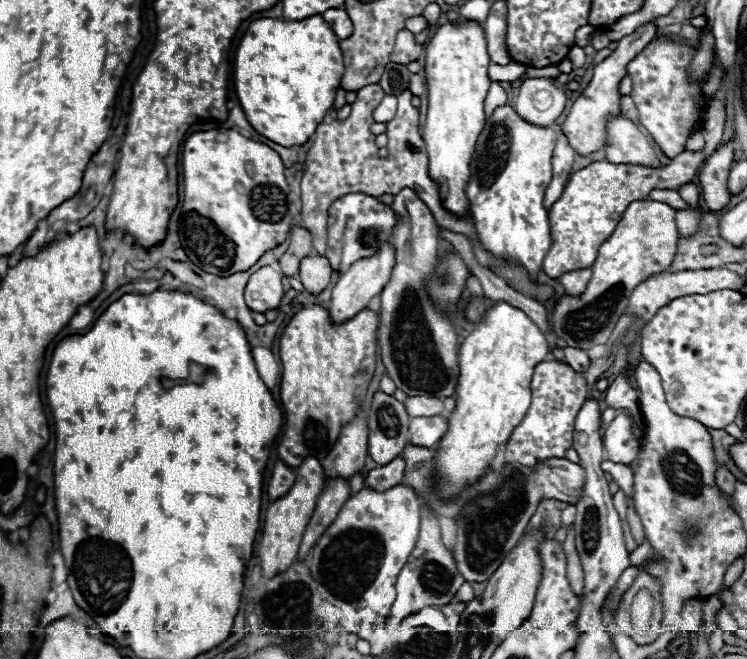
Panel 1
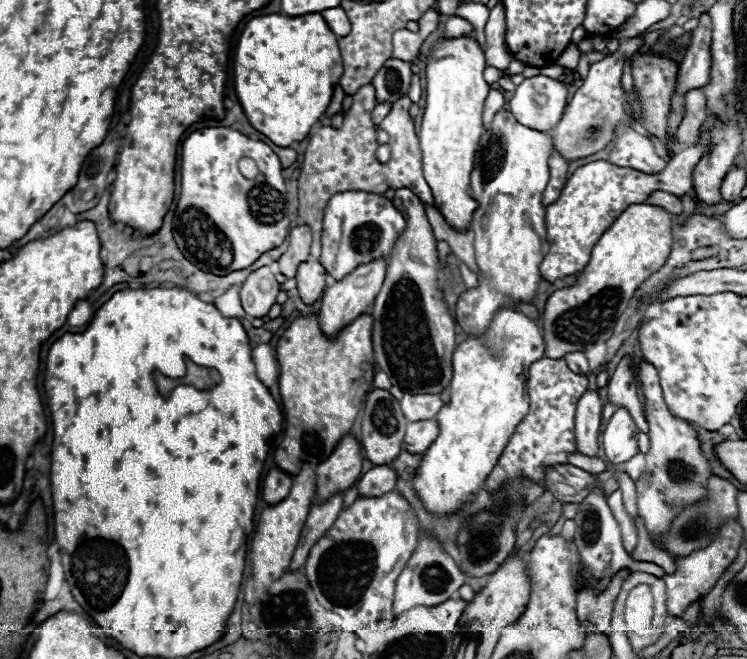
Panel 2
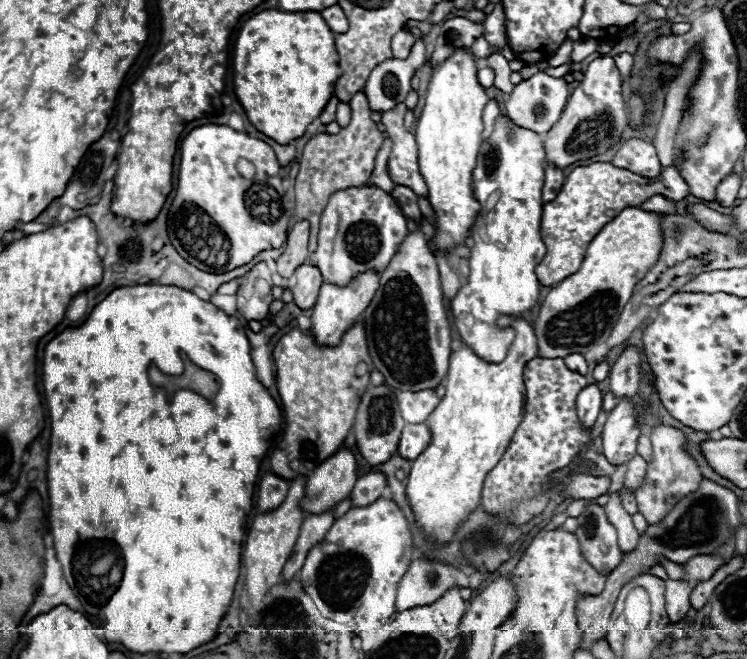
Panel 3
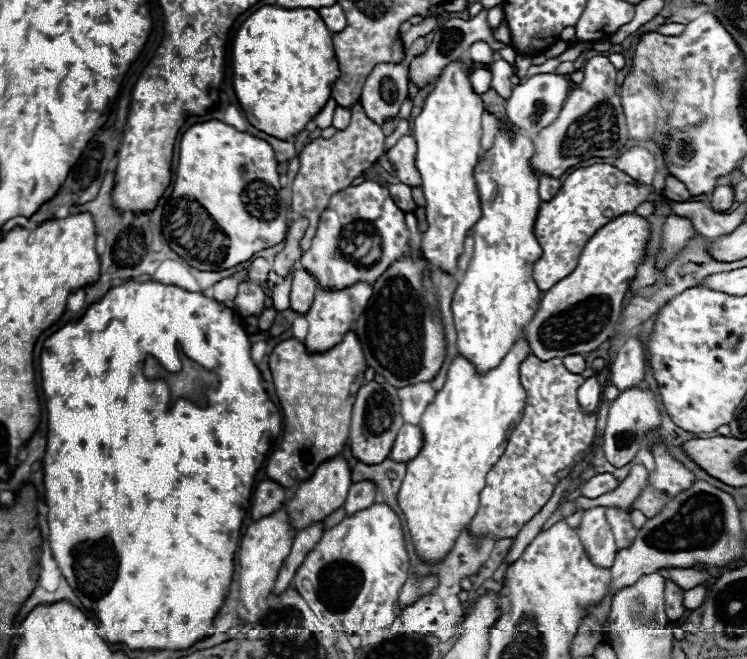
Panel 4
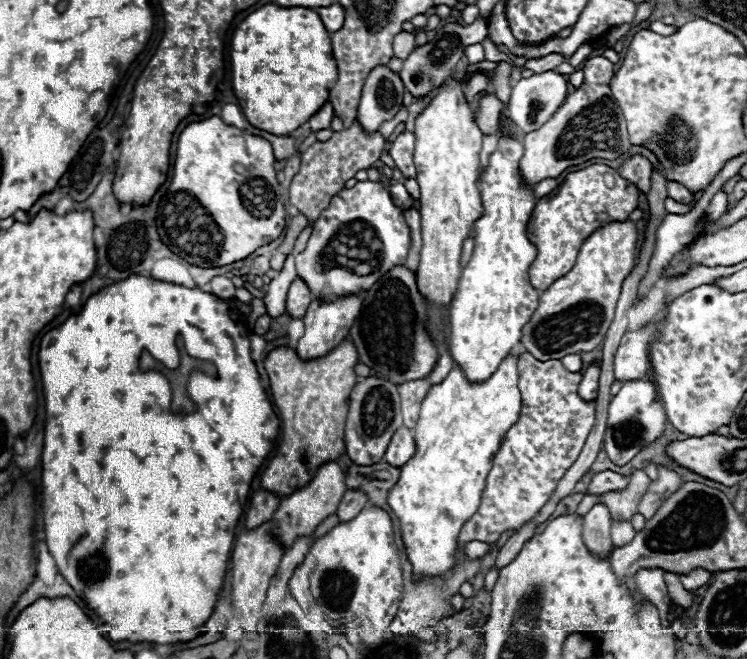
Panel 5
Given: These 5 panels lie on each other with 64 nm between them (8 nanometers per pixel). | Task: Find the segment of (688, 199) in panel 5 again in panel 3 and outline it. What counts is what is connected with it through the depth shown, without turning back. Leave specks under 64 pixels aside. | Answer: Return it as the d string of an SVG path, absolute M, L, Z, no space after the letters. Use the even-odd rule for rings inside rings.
M594 162L590 166L574 168L566 176L558 196L552 202L546 202L542 206L540 236L542 242L546 244L546 256L536 266L538 282L542 286L552 286L564 280L566 276L574 274L582 264L588 244L602 230L602 226L614 220L624 208L640 206L654 194L662 194L678 202L690 194L690 188L674 166L668 166L662 172L662 178L652 178L652 180L640 178L630 170L616 168L610 162Z

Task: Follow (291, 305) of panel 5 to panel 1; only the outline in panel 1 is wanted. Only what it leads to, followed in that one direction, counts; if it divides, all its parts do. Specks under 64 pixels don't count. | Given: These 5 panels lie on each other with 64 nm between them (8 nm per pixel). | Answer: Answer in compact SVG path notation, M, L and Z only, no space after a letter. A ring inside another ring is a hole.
M312 254L300 262L298 278L304 286L304 292L308 294L314 294L314 296L320 294L328 286L330 276L332 276L332 268L324 256Z

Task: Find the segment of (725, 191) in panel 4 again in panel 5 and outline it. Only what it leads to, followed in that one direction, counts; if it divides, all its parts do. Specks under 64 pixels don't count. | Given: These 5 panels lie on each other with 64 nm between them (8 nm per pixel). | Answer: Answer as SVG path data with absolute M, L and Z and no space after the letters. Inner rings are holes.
M720 190L712 200L710 200L710 206L706 208L706 218L710 220L710 222L716 222L720 216L724 216L726 214L726 208L728 208L728 198L726 198L726 194Z

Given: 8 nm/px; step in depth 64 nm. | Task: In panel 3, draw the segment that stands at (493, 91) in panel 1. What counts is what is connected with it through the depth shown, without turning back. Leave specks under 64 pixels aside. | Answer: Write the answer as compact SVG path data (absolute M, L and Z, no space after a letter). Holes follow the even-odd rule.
M490 100L488 106L484 108L484 116L482 116L482 122L484 122L484 132L482 132L482 136L484 136L484 140L490 138L490 134L492 134L492 130L494 130L494 122L496 122L498 116L500 116L498 102L496 102L496 100Z

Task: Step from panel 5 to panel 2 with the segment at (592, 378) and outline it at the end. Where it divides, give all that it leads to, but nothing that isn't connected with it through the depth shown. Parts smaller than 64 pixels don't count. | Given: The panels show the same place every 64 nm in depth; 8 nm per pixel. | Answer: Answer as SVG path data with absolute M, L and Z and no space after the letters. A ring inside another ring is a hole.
M586 390L576 404L576 446L584 456L596 456L602 418L602 398L596 390Z

